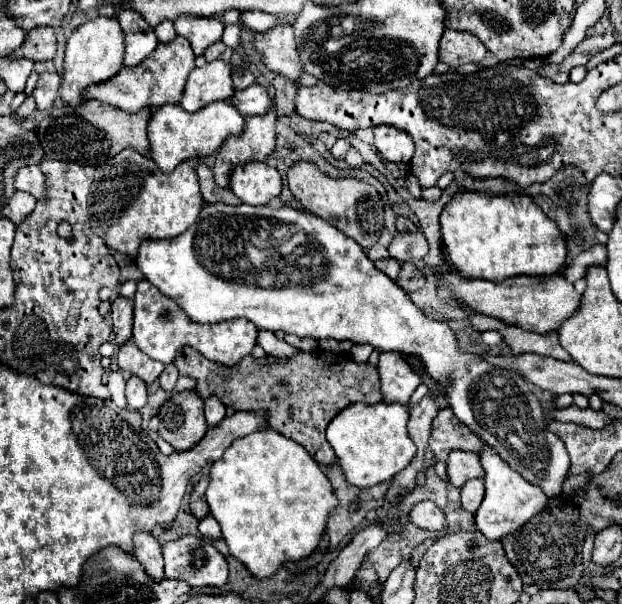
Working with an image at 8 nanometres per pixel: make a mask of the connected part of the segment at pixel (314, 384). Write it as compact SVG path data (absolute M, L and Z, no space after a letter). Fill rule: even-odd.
M184 346L174 360L180 376L196 380L196 394L206 400L208 396L218 396L224 406L236 412L268 412L268 426L282 436L304 446L314 460L328 466L336 460L328 440L326 426L330 420L354 402L382 402L380 378L376 366L358 364L350 354L332 354L326 350L300 352L290 358L252 358L246 356L240 364L226 368L206 360L196 348Z

